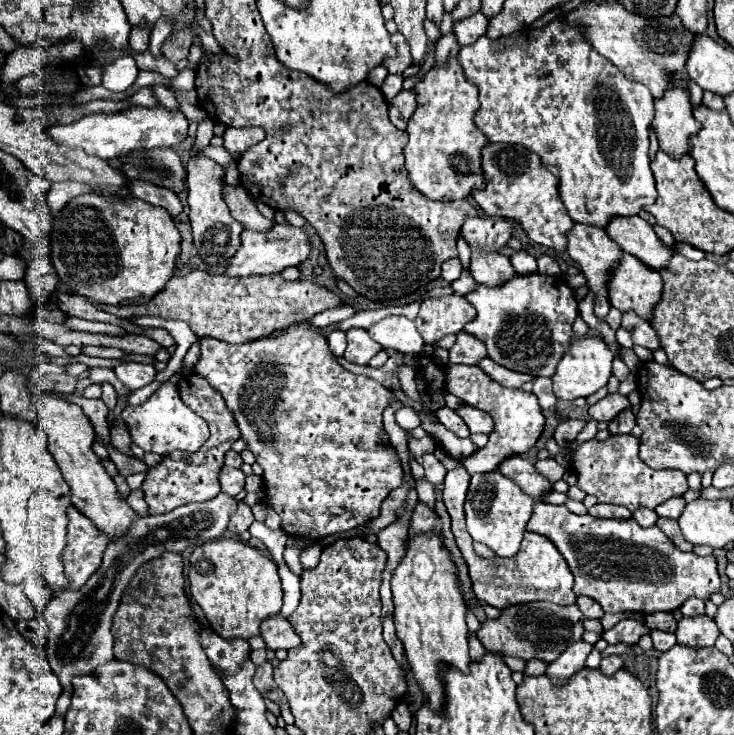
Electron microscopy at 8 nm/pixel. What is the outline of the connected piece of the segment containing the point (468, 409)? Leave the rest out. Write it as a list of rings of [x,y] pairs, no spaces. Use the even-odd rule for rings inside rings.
[[[460,404],[458,416],[466,422],[470,432],[486,432],[486,434],[492,432],[492,426],[494,426],[492,418],[486,412],[482,412],[478,408],[472,408],[470,404]]]

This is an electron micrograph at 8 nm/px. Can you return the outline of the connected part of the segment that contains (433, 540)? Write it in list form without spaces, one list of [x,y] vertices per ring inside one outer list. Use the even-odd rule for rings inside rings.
[[[422,532],[406,540],[406,554],[392,572],[392,600],[394,600],[394,620],[396,620],[396,634],[404,644],[406,658],[412,666],[416,682],[424,690],[424,698],[432,704],[432,708],[440,708],[440,702],[444,702],[444,690],[440,688],[438,680],[438,662],[448,662],[462,672],[468,672],[468,628],[466,628],[466,602],[462,598],[460,580],[456,574],[456,562],[452,560],[448,548],[444,546],[442,538],[434,532]]]

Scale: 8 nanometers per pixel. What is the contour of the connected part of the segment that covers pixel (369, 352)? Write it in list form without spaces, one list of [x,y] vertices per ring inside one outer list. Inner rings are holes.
[[[350,328],[346,332],[348,338],[348,346],[344,352],[344,358],[352,364],[368,364],[372,356],[376,356],[376,352],[382,348],[378,342],[374,342],[370,338],[370,334],[362,328]]]

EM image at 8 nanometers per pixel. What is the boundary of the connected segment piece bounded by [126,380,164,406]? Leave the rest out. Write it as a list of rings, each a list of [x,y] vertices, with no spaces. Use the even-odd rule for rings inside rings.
[[[152,382],[152,384],[148,384],[148,386],[144,386],[144,388],[140,388],[140,390],[130,390],[130,394],[126,396],[126,406],[138,406],[138,404],[142,404],[142,402],[146,402],[160,386],[162,386],[164,382]]]

